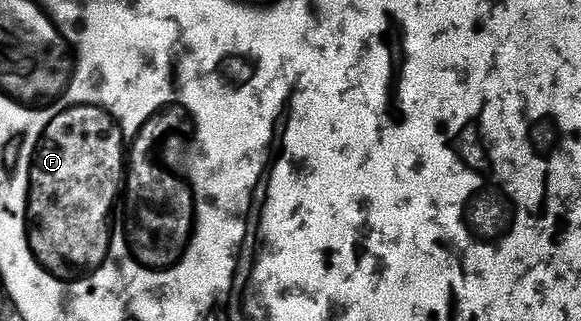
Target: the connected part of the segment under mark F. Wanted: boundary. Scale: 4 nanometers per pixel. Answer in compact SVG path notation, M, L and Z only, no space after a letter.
M98 99L92 101L72 101L69 105L58 103L51 106L41 116L40 126L36 133L36 141L32 141L30 152L28 153L28 177L22 183L22 195L24 196L24 246L28 248L28 257L32 257L32 262L44 277L52 277L52 281L62 283L63 281L81 281L83 277L100 268L100 265L108 257L108 243L110 240L110 228L108 229L108 216L112 213L112 208L116 205L116 196L121 196L122 186L126 181L126 142L124 133L120 129L119 123L114 119L106 107L100 105Z

